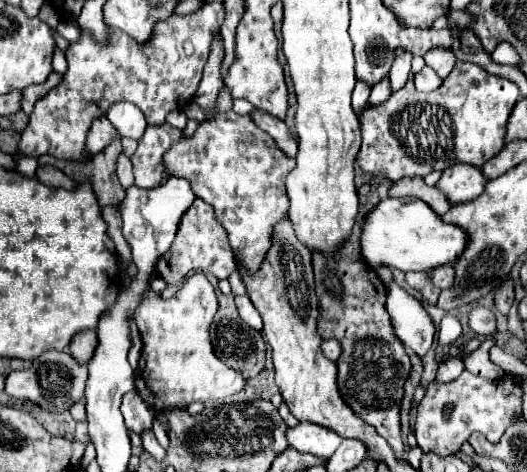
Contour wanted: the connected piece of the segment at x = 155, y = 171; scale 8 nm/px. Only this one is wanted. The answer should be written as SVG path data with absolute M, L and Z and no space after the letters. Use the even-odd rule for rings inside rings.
M169 124L163 126L147 126L143 138L139 140L139 148L131 156L135 186L139 188L154 188L159 186L163 174L161 154L181 138L181 130L171 128Z

